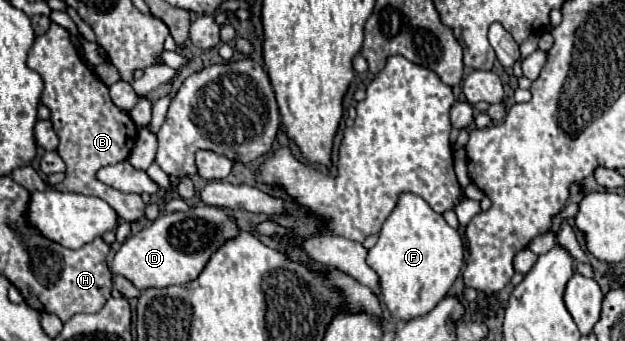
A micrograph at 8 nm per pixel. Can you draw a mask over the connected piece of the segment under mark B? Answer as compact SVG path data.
M50 24L50 30L42 36L36 36L34 46L28 52L28 66L36 70L44 80L42 104L52 112L50 120L60 138L56 152L66 164L66 178L56 186L60 192L78 192L102 198L108 202L118 218L128 222L144 220L144 204L138 194L124 194L96 178L98 168L112 166L128 160L136 138L138 128L130 114L122 112L112 100L108 86L98 78L98 74L80 58L78 48L70 40L70 32L58 24Z

